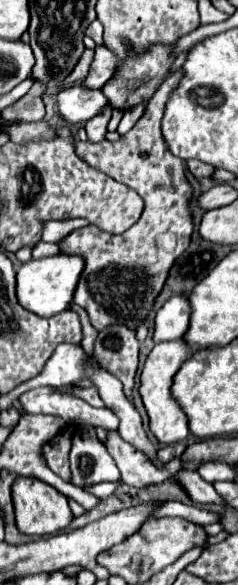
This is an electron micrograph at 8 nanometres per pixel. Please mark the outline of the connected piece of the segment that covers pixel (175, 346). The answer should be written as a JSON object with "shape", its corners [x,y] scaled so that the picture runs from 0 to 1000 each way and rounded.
{"shape":[[[765,581],[681,585],[672,591],[647,591],[647,598],[613,612],[605,632],[588,639],[588,663],[580,663],[580,670],[597,677],[597,687],[613,694],[613,704],[630,711],[630,735],[664,749],[672,759],[739,759],[756,752],[782,752],[782,745],[798,742],[782,708],[756,701],[756,694],[714,677],[714,660],[723,660],[731,639],[798,612],[798,602],[790,598],[798,595]]]}

